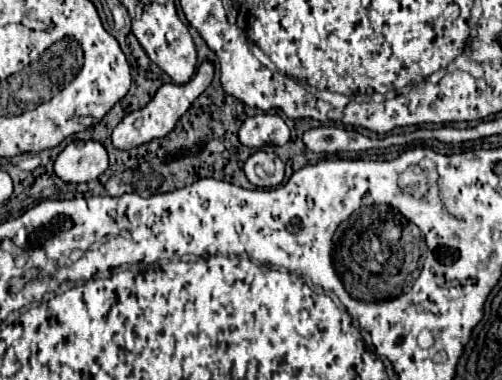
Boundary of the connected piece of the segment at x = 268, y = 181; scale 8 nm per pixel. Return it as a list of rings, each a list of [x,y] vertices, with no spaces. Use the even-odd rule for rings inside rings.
[[[255,151],[245,163],[247,179],[257,187],[277,187],[285,177],[283,161],[271,151]]]

